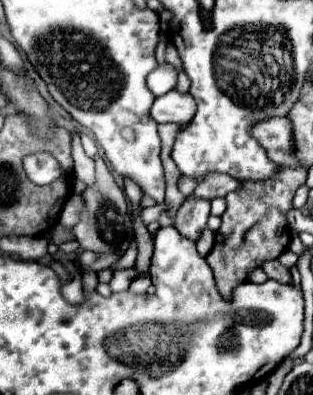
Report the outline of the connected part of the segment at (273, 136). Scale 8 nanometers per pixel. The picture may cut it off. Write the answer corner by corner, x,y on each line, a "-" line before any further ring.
269,117
257,121
251,129
251,135
267,151
267,157
277,165
297,165
291,147
291,125
287,117

